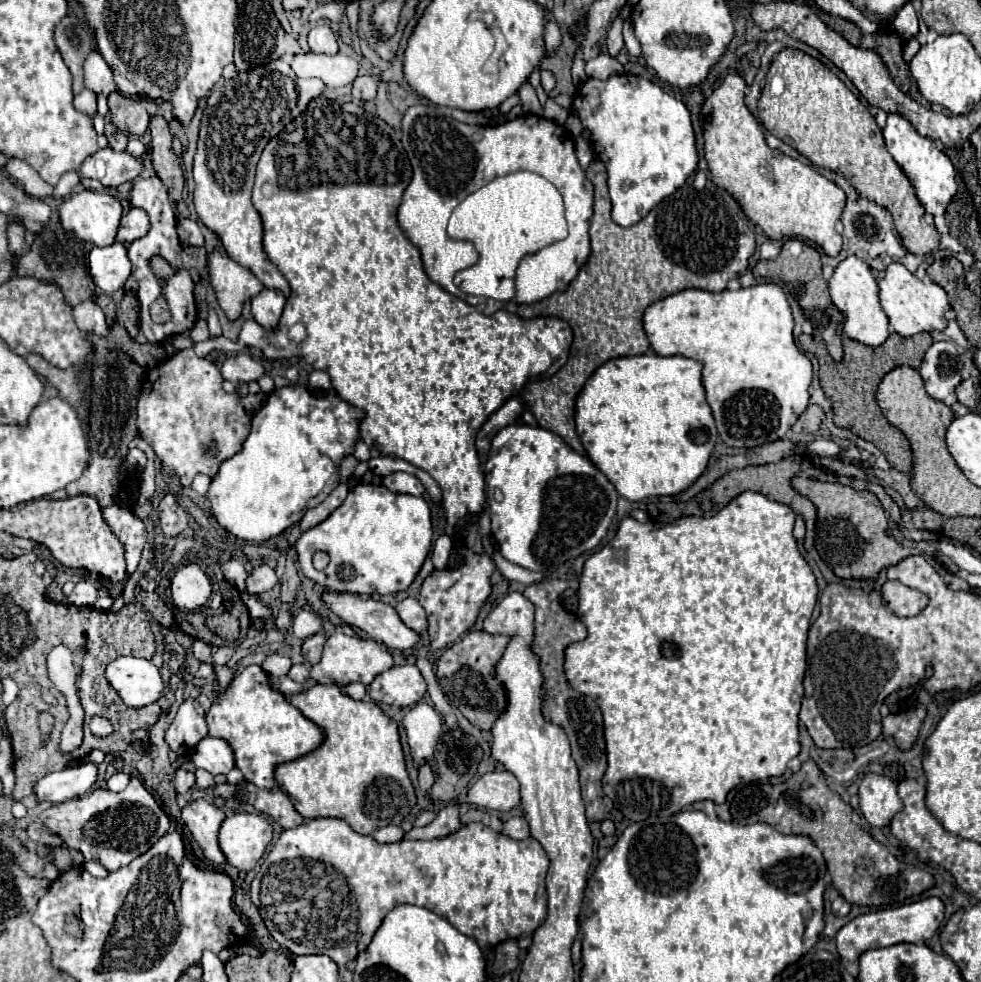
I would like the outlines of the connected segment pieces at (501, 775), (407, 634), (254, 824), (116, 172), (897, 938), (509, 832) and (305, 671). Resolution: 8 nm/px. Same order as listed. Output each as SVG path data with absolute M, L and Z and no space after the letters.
M496 770L496 772L484 774L468 790L466 800L476 802L476 804L482 802L486 810L508 812L520 802L520 784L510 772Z
M326 592L322 598L324 598L326 606L328 606L336 616L340 616L346 624L362 628L368 636L372 636L372 640L384 644L384 646L390 648L390 650L400 650L400 652L402 652L402 650L410 650L410 648L414 648L414 646L418 644L418 640L420 640L420 636L418 636L414 630L410 630L410 628L400 620L400 616L396 614L396 610L394 610L392 606L380 602L380 600L362 598L362 596L346 594L346 592L344 592L344 594Z
M234 814L222 822L220 848L228 864L238 870L252 870L272 840L272 824L262 814Z
M112 148L98 150L94 156L90 156L82 168L82 178L94 178L100 180L104 188L118 188L124 182L132 182L144 172L142 158L124 152L116 152Z
M926 898L908 906L892 908L892 910L878 910L870 914L862 914L854 920L850 920L840 932L836 934L836 948L840 960L856 962L866 950L888 947L900 942L924 942L934 936L934 932L940 928L940 922L944 920L944 904L938 898Z
M516 816L516 818L510 818L504 824L502 834L512 838L512 840L526 840L530 836L530 828L528 828L528 822L522 816Z
M294 664L288 676L298 683L304 683L309 677L309 669L303 664Z

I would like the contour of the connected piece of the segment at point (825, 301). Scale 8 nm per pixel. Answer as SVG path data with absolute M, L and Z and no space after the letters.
M786 240L780 256L782 258L776 258L776 260L760 260L754 266L754 276L756 278L760 278L760 276L762 278L778 278L778 280L790 284L792 288L800 290L800 296L798 296L800 308L804 310L804 314L808 314L808 320L812 322L812 326L816 326L820 330L830 356L836 362L840 362L844 356L844 352L842 352L842 322L844 322L844 318L838 312L838 308L832 304L830 294L828 294L828 282L822 278L822 260L820 260L822 256L802 240Z

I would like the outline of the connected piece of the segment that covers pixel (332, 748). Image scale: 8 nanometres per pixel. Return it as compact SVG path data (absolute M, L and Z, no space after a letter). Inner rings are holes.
M316 682L308 690L286 694L286 700L318 728L322 728L324 734L324 740L318 748L274 768L276 784L288 792L298 814L304 818L340 818L346 820L358 834L372 834L388 824L402 824L404 816L416 804L416 794L406 772L396 722L388 718L374 702L358 702L342 692L342 688L336 684Z

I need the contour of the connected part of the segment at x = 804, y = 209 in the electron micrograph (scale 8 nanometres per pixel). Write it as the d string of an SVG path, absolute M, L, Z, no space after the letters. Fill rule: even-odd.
M730 74L724 78L722 86L712 92L710 98L706 98L702 106L702 122L704 122L704 156L712 172L712 182L720 188L724 188L728 194L734 196L734 200L740 204L744 214L764 230L764 234L770 240L782 240L782 238L804 238L812 240L828 256L838 256L842 250L842 236L836 232L836 222L840 220L844 206L846 206L846 194L842 188L838 188L832 180L820 176L810 166L802 164L800 160L794 160L780 150L770 150L764 138L764 132L752 112L744 104L744 90L746 82L742 76Z

